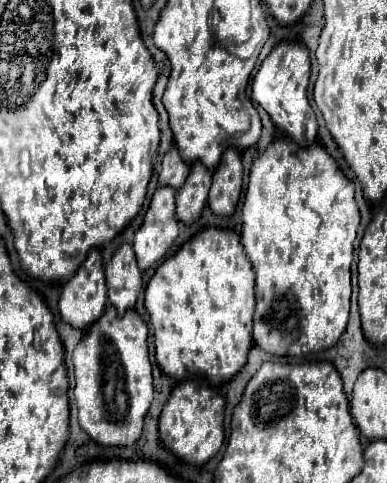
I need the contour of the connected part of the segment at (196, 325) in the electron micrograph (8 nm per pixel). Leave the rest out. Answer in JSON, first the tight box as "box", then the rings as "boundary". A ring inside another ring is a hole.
{"box":[144,227,254,385],"boundary":[[[206,227],[198,231],[156,269],[146,287],[144,305],[154,329],[156,363],[166,375],[180,381],[202,373],[212,385],[220,385],[244,367],[248,349],[252,347],[254,269],[236,233],[220,227]]]}

